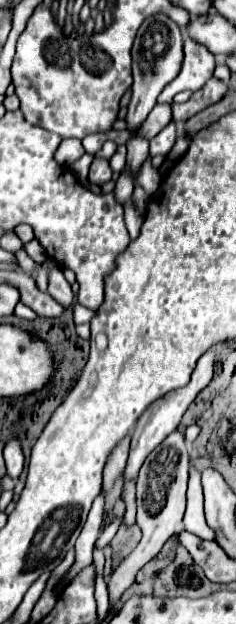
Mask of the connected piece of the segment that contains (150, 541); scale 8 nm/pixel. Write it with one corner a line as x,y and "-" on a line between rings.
180,431
170,433
144,461
140,473
138,473
138,517
136,523
142,529
142,541
138,547
114,569
110,581
108,581
108,597
110,607
136,583
136,573
158,555
162,545
176,533
178,525
182,523
182,515
186,509
186,483
188,483
188,451
184,443
184,435

